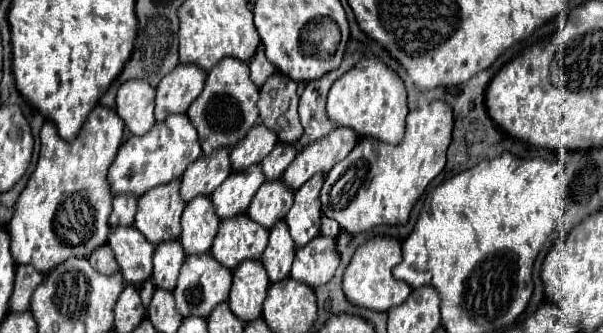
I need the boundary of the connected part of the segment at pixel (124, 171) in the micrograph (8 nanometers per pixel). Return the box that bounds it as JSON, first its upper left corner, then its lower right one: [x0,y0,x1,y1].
[108,115,202,197]

